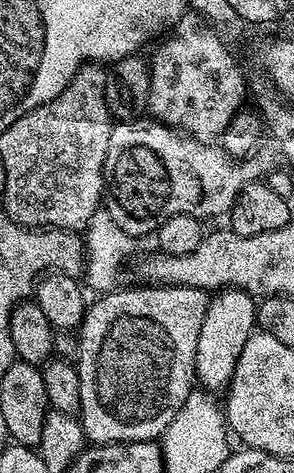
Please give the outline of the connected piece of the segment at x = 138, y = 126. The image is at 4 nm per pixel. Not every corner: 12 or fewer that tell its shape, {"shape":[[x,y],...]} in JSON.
{"shape":[[114,123],[103,208],[126,236],[233,211],[249,162]]}

